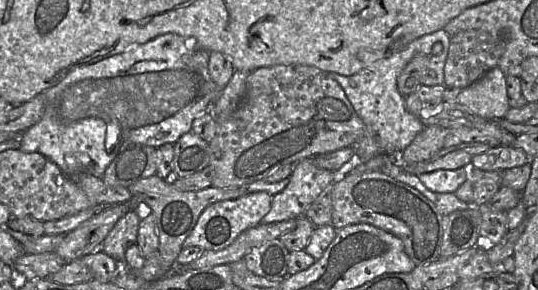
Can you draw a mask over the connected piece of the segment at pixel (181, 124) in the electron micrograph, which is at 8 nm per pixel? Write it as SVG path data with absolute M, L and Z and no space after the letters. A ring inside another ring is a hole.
M167 33L157 36L146 43L132 45L124 52L98 62L76 67L59 83L45 90L43 94L39 94L43 95L45 103L44 114L38 123L34 124L20 135L20 145L18 149L26 153L37 152L44 155L55 163L66 176L74 177L80 173L89 173L96 177L103 178L106 168L115 158L123 143L132 142L155 148L167 143L174 144L183 134L191 131L192 123L197 117L205 113L211 113L209 109L220 91L209 74L209 58L210 52L198 48L193 38L185 38L174 33Z

